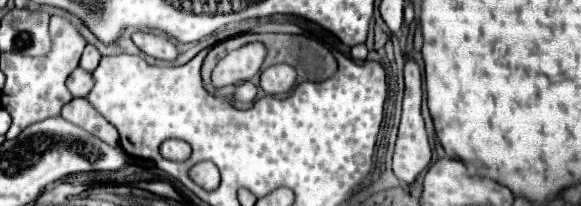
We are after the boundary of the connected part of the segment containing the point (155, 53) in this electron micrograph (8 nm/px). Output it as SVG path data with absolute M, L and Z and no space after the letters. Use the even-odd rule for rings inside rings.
M134 33L132 35L132 41L136 43L136 47L140 51L144 51L146 55L152 55L156 59L164 59L164 61L174 61L178 51L176 51L176 45L164 37L164 35L156 35L156 33Z

